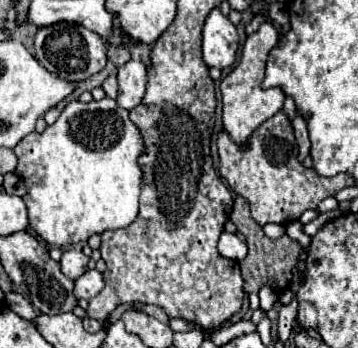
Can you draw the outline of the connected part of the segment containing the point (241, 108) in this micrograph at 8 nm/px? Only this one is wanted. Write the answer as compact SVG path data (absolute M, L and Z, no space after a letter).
M261 23L259 31L251 33L243 45L239 65L221 81L221 95L223 95L223 127L231 135L235 143L245 143L249 135L269 117L283 109L285 93L279 87L261 89L261 81L265 77L265 61L273 47L279 45L279 33L273 23Z

